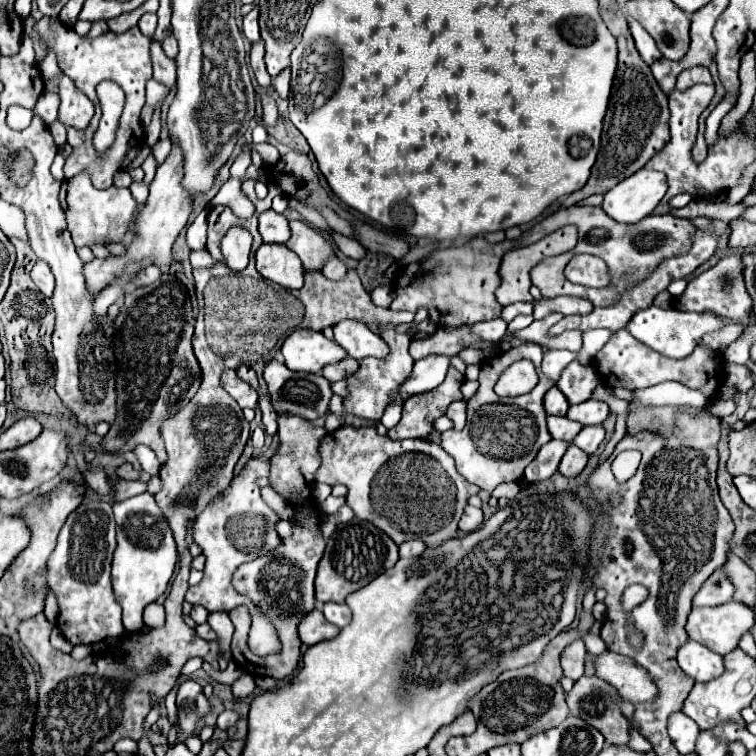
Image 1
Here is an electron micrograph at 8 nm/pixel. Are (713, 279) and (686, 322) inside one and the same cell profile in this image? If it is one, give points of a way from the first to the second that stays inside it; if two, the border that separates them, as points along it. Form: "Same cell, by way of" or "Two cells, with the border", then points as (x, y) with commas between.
Two cells, with the border (674, 308), (686, 312), (711, 312), (729, 322)

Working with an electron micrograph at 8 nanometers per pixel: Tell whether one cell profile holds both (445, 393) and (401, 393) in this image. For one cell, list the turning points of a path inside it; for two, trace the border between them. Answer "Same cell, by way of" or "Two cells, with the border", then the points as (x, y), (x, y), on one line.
Two cells, with the border (407, 399), (413, 398), (415, 395), (425, 394), (427, 391), (432, 391), (435, 387), (441, 385), (450, 366)

